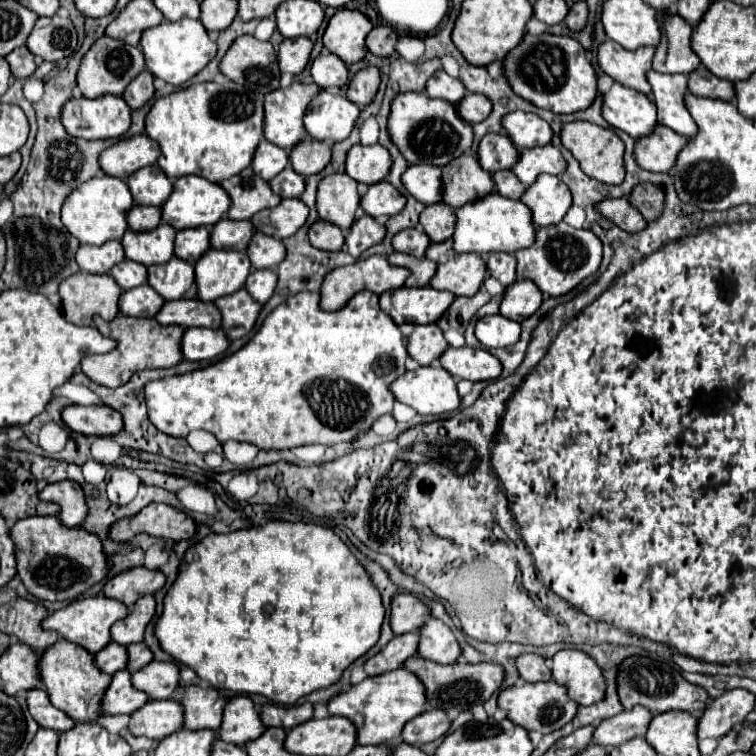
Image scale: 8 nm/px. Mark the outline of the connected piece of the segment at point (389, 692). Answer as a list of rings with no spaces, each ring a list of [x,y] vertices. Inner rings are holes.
[[[399,668],[395,672],[365,678],[361,684],[351,686],[329,702],[331,716],[345,716],[357,724],[359,744],[391,744],[401,740],[403,726],[415,716],[427,710],[427,696],[423,682],[409,670]]]

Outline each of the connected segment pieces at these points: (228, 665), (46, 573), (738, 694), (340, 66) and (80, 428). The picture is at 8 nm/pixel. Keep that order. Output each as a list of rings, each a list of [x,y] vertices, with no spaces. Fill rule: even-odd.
[[[269,520],[265,526],[253,526],[249,530],[237,530],[231,534],[211,534],[203,538],[197,546],[189,548],[185,554],[185,564],[181,564],[179,576],[165,596],[163,614],[157,622],[155,634],[159,638],[161,648],[167,654],[171,654],[177,662],[193,668],[205,684],[219,690],[233,690],[239,694],[261,694],[271,702],[293,706],[301,696],[307,696],[313,690],[321,690],[339,682],[345,668],[377,644],[381,636],[383,618],[385,618],[385,608],[377,586],[371,582],[371,576],[357,562],[357,558],[351,554],[347,544],[331,528],[319,524],[307,524],[307,522]]]
[[[31,516],[11,528],[17,546],[17,572],[37,600],[73,600],[109,574],[109,560],[101,538],[85,528],[69,528],[55,516]]]
[[[727,690],[723,696],[711,700],[707,710],[699,718],[699,738],[723,738],[735,724],[745,722],[747,714],[755,706],[755,694],[749,690]]]
[[[323,52],[313,60],[313,80],[319,88],[329,88],[329,86],[343,88],[347,84],[347,78],[349,74],[345,64],[331,52]]]
[[[71,404],[61,410],[61,418],[69,430],[87,436],[111,436],[123,430],[123,420],[119,412],[107,406]]]

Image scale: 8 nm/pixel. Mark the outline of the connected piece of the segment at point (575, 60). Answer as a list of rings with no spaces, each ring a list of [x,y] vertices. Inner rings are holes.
[[[549,32],[541,36],[525,34],[523,40],[503,58],[503,72],[515,94],[537,108],[545,108],[555,114],[585,110],[597,96],[597,74],[585,58],[583,46],[571,36],[555,36]]]

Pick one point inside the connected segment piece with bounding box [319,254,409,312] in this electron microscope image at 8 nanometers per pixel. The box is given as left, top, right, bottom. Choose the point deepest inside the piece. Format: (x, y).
(373, 273)

